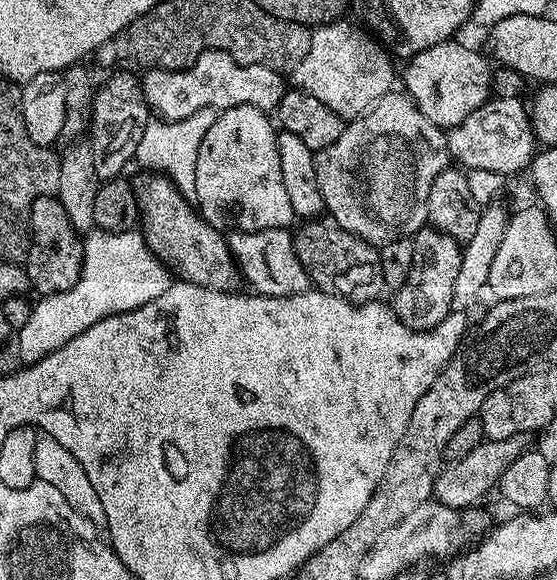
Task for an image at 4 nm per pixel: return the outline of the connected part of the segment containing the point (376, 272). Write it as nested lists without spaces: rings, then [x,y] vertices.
[[[334,222],[307,223],[294,232],[295,252],[305,265],[305,273],[318,290],[349,303],[370,303],[384,294],[380,248],[361,237],[335,226]]]

